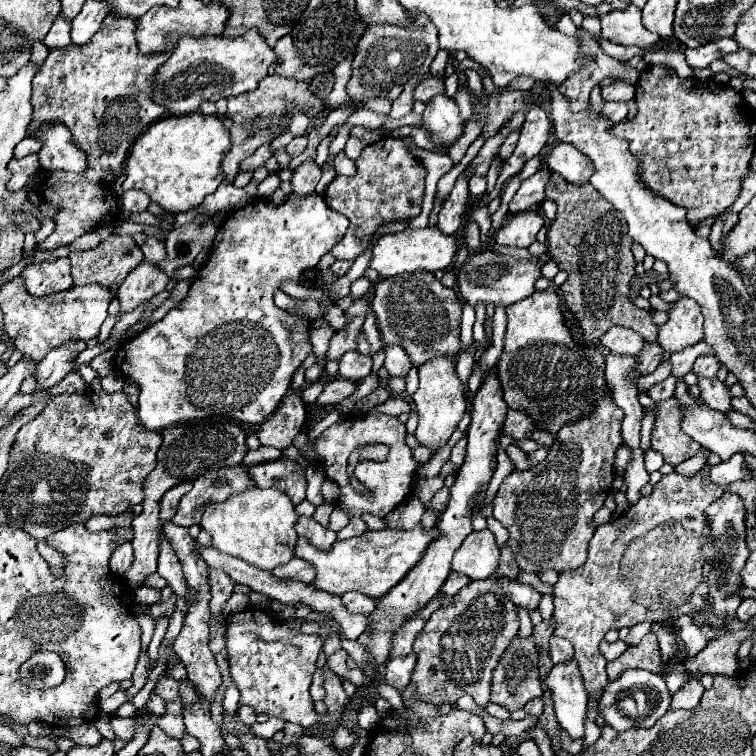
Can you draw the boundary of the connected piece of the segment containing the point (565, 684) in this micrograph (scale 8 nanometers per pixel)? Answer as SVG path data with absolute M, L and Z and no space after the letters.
M575 660L567 664L555 664L545 678L547 686L553 692L555 716L561 728L569 734L571 740L583 738L583 724L587 712L587 690L579 676Z

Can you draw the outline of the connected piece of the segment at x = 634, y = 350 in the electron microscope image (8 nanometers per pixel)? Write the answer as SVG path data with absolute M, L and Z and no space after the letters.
M613 326L601 338L601 344L617 354L639 354L643 348L643 336L625 326Z

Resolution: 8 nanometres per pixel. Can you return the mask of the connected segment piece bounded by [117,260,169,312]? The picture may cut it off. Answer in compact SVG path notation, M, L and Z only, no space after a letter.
M143 260L137 268L133 268L127 274L127 278L121 282L117 290L121 312L131 312L139 304L149 302L155 294L163 292L167 284L167 274L161 268L157 268L157 264Z

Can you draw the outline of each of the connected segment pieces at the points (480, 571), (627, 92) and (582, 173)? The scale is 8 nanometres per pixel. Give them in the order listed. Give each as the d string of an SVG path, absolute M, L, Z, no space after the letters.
M489 528L471 532L453 556L453 570L471 580L487 580L499 568L499 548Z
M615 80L613 84L601 88L601 96L603 96L603 100L607 100L607 102L611 102L611 100L613 100L613 102L627 102L627 100L631 100L631 98L635 96L635 86Z
M557 144L549 156L547 166L573 184L589 182L595 172L593 162L587 160L587 156L583 156L571 144Z

